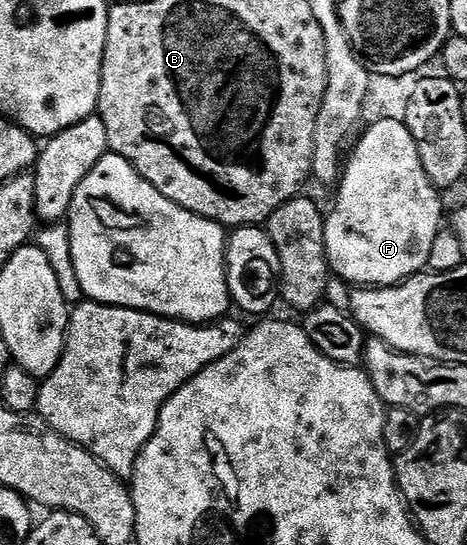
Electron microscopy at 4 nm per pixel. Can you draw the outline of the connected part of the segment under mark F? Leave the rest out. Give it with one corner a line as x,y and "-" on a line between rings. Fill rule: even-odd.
384,119
383,122
367,124
365,126
366,134
362,138
357,138
358,146
349,154
345,162
340,184
337,186
338,198
334,201
334,210
328,213
326,217
326,254
330,260
330,267
335,278
343,277
354,287
385,287
388,285
399,285
401,281
407,281
409,277
423,272
428,266
428,255
432,251
432,242
436,240
438,230
443,228
444,217
442,221
442,201
440,191
428,179
424,171
424,163
420,163
420,151
416,147
416,139
412,139
412,131
408,131
405,121
396,119

